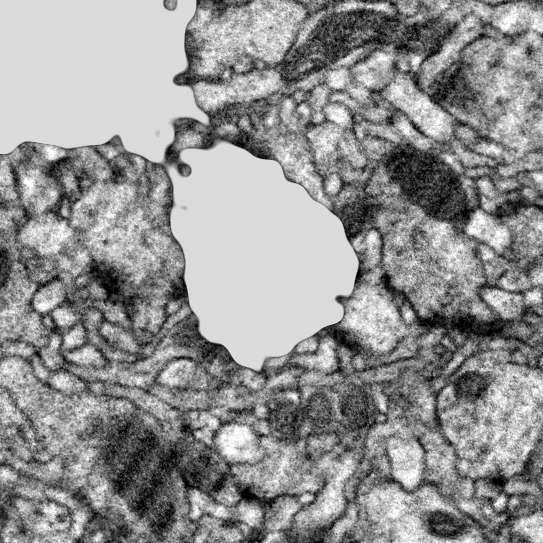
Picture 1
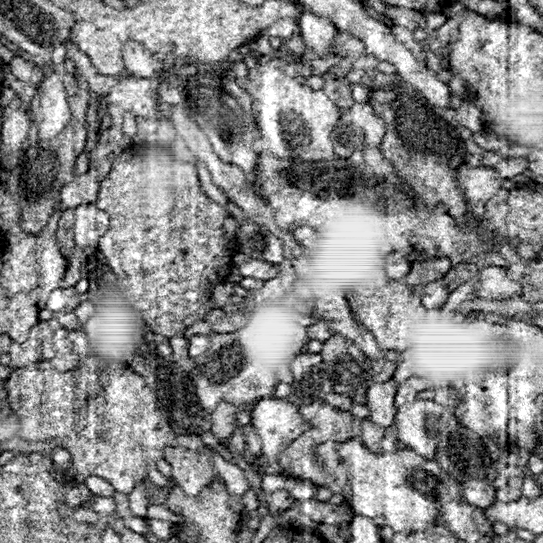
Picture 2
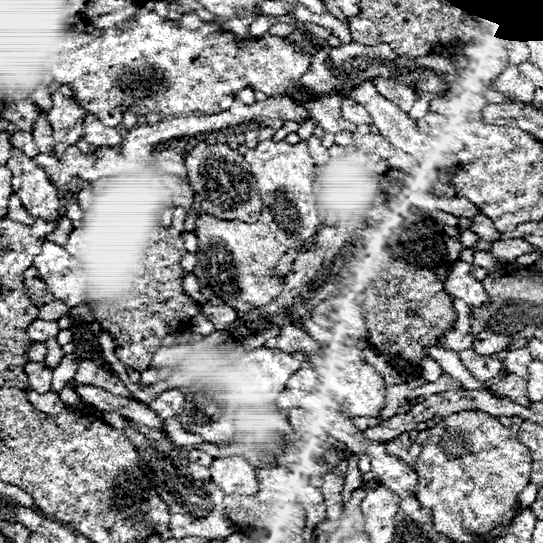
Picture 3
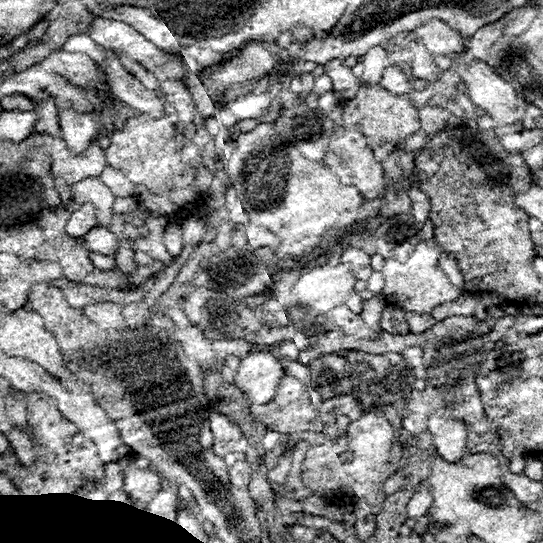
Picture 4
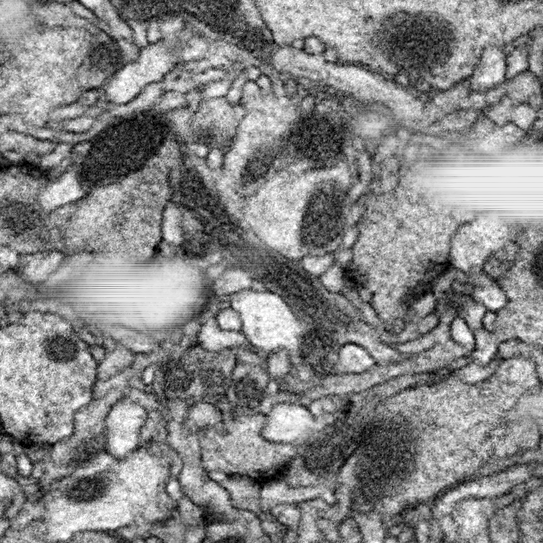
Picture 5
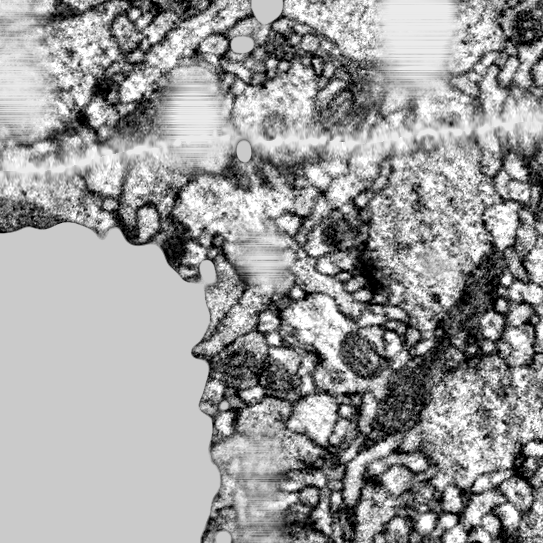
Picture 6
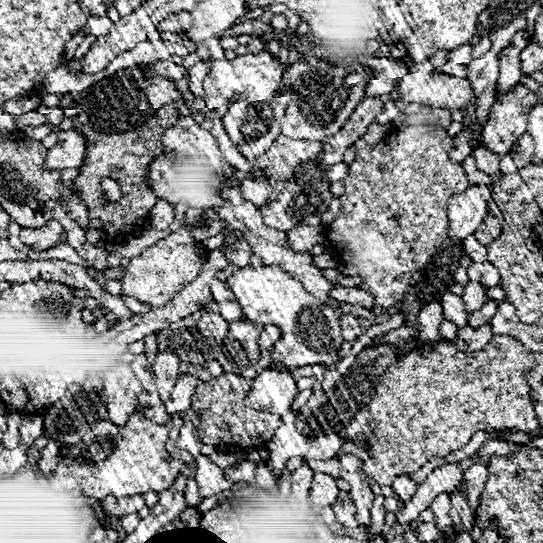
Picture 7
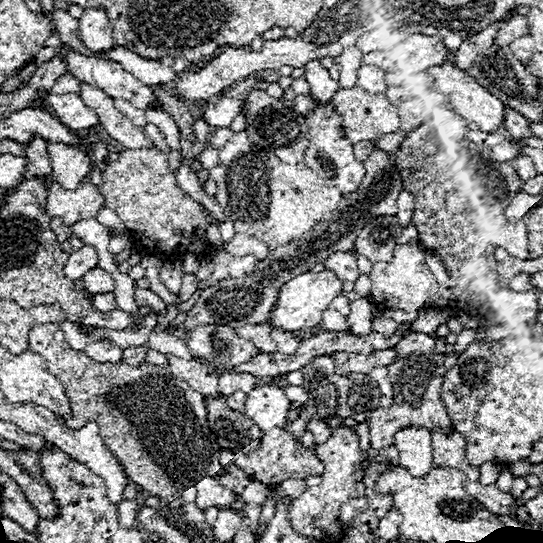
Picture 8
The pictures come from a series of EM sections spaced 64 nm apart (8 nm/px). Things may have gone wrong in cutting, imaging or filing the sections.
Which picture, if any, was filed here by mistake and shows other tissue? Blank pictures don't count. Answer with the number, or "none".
none

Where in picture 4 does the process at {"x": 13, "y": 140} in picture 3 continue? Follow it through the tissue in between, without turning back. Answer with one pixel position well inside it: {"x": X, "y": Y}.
{"x": 84, "y": 45}

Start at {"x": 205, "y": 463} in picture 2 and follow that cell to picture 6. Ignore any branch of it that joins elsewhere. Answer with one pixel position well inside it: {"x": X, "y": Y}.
{"x": 398, "y": 480}

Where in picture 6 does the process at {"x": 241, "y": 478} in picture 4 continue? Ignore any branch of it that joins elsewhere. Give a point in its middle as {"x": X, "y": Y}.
{"x": 310, "y": 497}

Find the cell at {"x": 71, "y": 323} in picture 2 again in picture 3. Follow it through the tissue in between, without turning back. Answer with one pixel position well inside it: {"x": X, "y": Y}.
{"x": 54, "y": 351}

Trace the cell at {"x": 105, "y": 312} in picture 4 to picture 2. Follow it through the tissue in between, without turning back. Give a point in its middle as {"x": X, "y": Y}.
{"x": 70, "y": 346}

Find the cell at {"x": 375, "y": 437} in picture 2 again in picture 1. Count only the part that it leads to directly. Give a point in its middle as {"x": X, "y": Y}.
{"x": 317, "y": 445}

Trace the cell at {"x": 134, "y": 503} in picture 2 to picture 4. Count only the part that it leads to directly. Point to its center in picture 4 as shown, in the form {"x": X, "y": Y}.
{"x": 111, "y": 481}

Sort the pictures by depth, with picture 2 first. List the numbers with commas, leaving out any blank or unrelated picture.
2, 6, 7, 3, 5, 1, 8, 4

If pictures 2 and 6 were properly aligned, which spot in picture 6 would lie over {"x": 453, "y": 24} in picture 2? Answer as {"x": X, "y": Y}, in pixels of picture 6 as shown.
{"x": 118, "y": 18}

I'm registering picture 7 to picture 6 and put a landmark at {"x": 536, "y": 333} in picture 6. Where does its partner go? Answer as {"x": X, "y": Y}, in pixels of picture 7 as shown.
{"x": 494, "y": 318}

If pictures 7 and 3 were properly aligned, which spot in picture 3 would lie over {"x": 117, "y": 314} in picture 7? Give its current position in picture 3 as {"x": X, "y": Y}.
{"x": 391, "y": 435}

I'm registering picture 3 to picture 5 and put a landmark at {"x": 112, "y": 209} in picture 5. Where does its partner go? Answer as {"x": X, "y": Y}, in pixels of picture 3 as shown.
{"x": 417, "y": 302}

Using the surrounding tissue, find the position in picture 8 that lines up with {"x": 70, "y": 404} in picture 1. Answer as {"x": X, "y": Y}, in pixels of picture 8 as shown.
{"x": 103, "y": 371}

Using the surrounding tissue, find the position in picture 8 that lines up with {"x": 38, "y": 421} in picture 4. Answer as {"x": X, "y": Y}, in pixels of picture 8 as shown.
{"x": 47, "y": 464}

